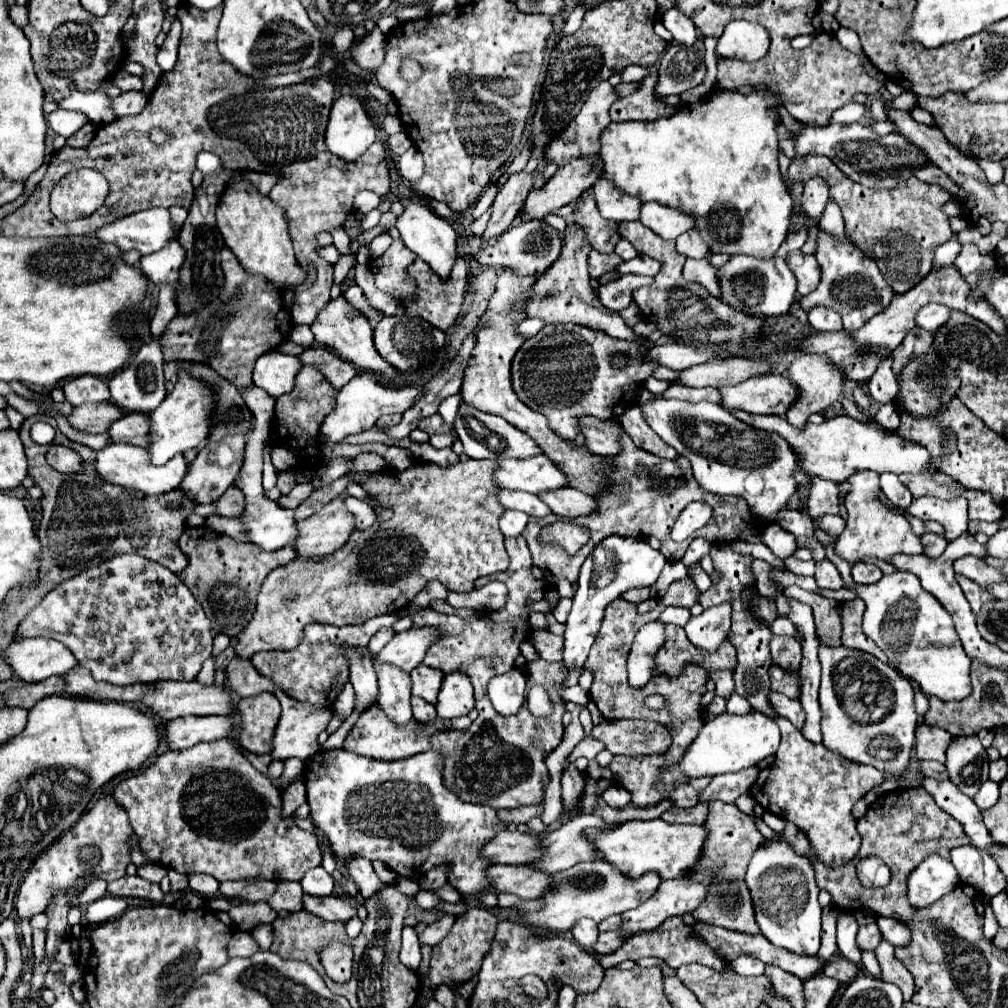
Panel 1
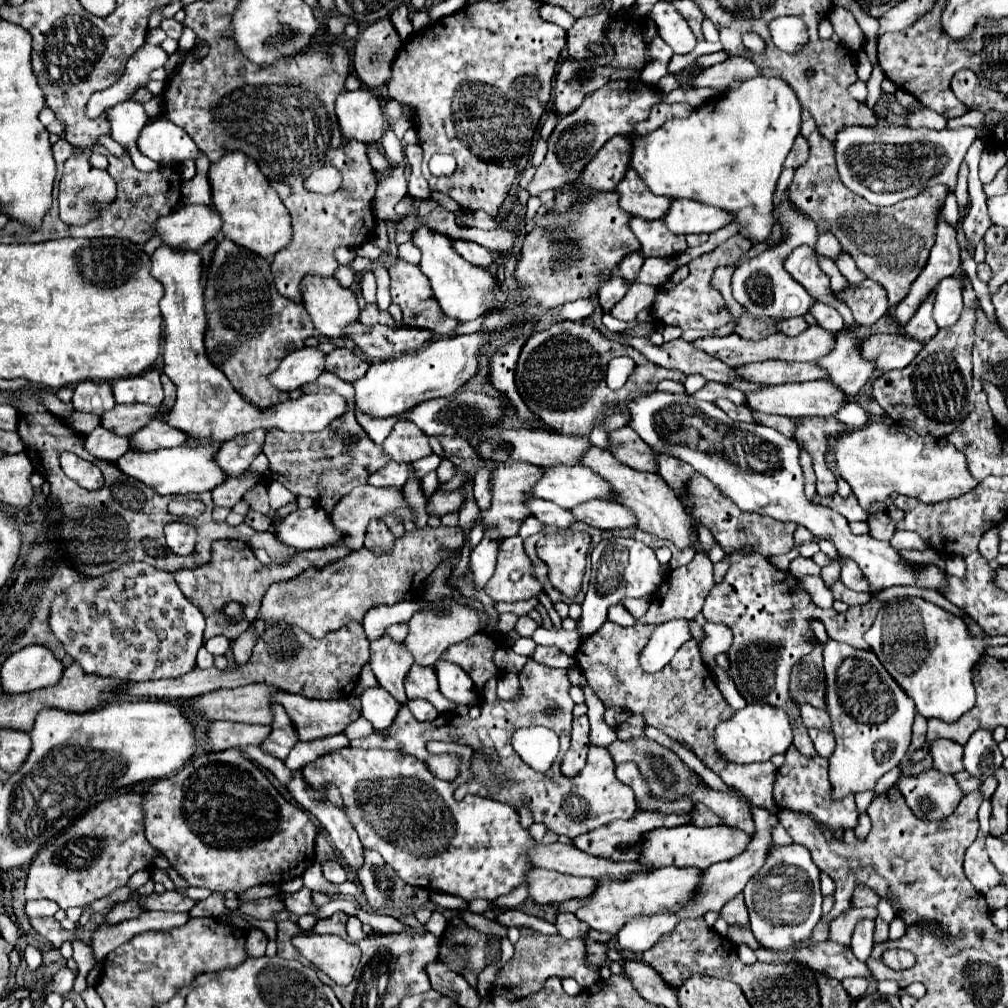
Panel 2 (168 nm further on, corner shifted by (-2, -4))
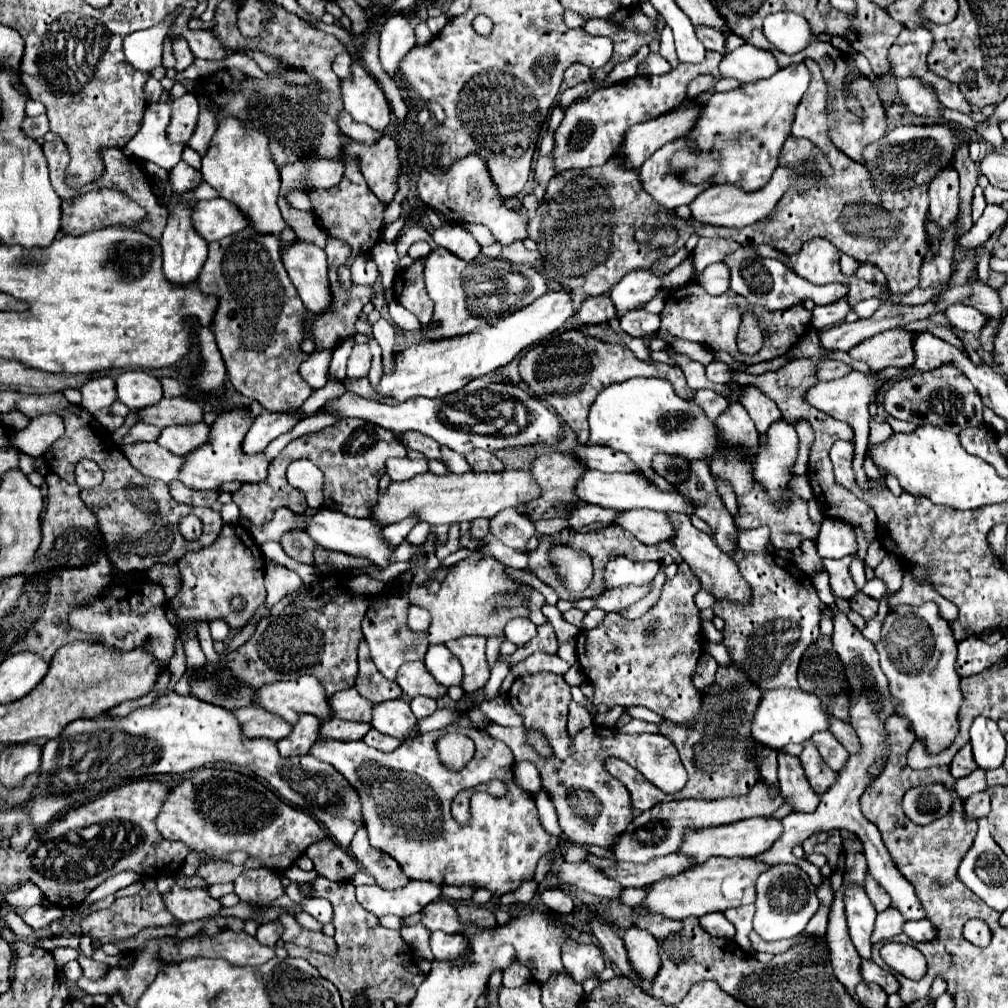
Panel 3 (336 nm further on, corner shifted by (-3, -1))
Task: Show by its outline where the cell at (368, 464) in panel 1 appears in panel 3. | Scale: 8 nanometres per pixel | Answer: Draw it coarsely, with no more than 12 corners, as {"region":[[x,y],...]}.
{"region":[[402,432],[398,440],[428,458],[442,460],[440,444],[414,432]]}

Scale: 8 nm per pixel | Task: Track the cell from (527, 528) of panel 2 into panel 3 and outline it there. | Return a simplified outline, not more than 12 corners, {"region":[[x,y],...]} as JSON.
{"region":[[562,518],[534,522],[536,532],[556,534],[568,526]]}

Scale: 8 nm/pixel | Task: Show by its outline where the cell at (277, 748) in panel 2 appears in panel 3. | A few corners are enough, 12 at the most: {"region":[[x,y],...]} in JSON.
{"region":[[300,714],[292,732],[276,742],[284,758],[308,754],[320,720]]}

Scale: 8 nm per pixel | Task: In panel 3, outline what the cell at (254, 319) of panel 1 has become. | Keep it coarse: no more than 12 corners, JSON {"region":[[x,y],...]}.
{"region":[[280,240],[212,242],[198,286],[232,386],[300,408],[306,308]]}

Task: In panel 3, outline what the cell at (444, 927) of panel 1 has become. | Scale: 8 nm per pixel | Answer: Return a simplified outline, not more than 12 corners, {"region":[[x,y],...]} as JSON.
{"region":[[574,940],[562,962],[578,984],[604,970],[602,950]]}

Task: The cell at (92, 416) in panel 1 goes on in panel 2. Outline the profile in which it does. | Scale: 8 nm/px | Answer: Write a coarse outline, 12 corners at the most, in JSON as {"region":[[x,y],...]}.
{"region":[[143,403],[115,405],[101,425],[117,435],[133,435],[167,409]]}

